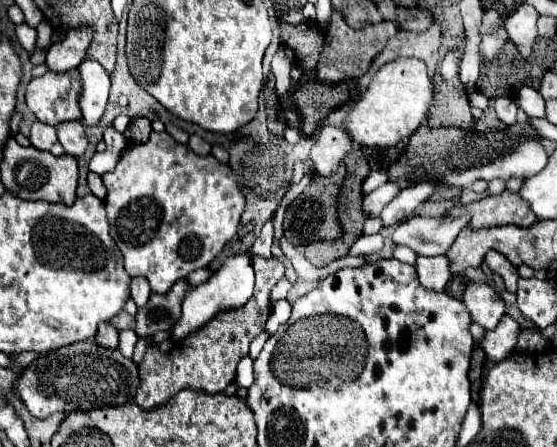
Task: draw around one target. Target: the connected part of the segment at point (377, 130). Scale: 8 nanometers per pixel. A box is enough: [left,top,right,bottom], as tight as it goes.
[344,57,436,147]

